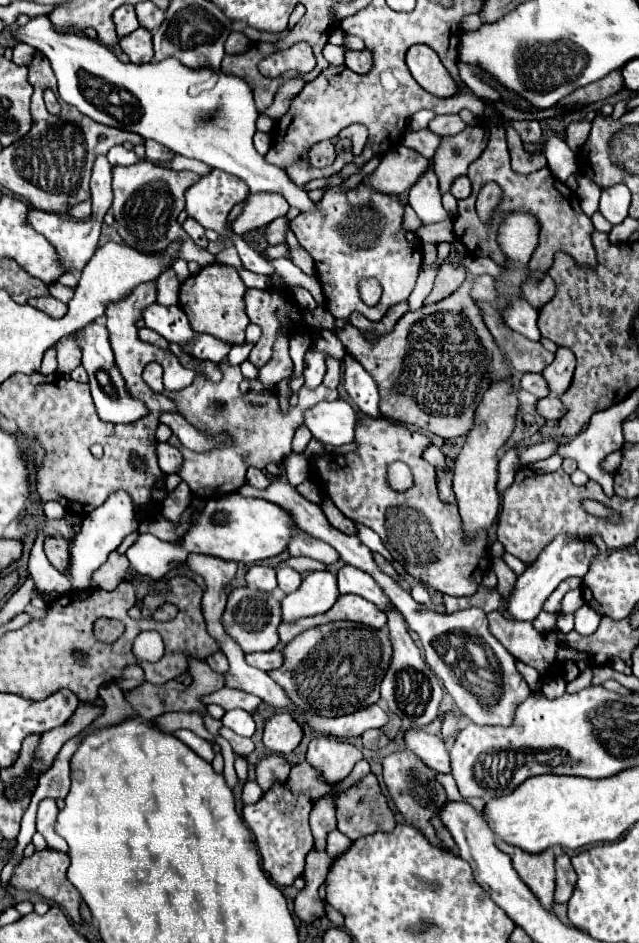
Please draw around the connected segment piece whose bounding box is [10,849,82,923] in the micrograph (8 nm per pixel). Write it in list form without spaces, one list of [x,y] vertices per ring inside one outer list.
[[[56,849],[36,851],[32,857],[24,857],[20,861],[20,865],[16,867],[16,871],[14,871],[12,879],[10,879],[10,885],[16,887],[16,889],[24,889],[24,891],[32,891],[32,893],[42,895],[44,899],[60,905],[72,917],[74,923],[80,923],[80,903],[82,903],[82,897],[66,879],[66,869],[68,867],[70,867],[70,857],[66,853],[56,851]]]

